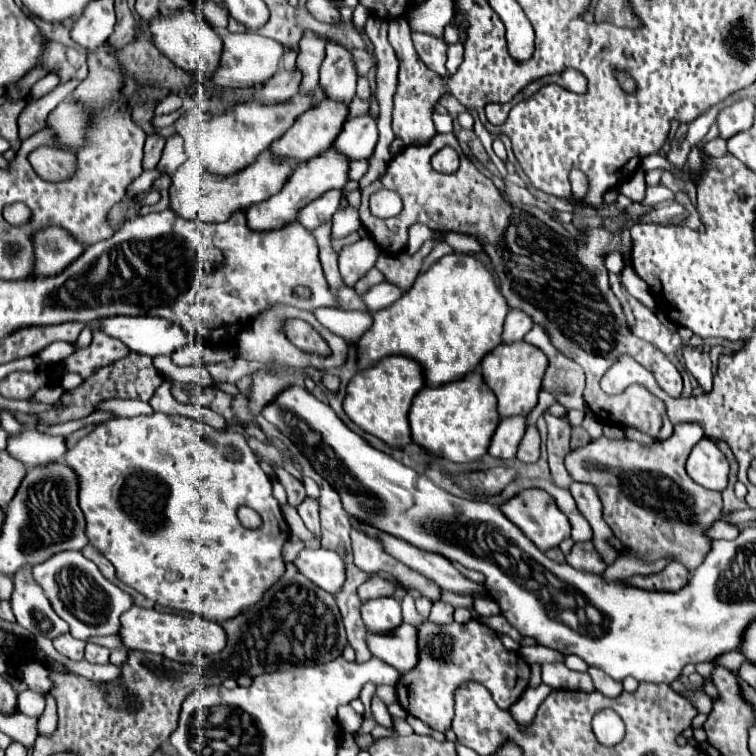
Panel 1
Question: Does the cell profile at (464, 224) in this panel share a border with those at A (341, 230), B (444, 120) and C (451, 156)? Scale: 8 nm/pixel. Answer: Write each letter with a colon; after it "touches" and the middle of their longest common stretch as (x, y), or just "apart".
A: touches (359, 216)
B: touches (444, 132)
C: touches (440, 171)

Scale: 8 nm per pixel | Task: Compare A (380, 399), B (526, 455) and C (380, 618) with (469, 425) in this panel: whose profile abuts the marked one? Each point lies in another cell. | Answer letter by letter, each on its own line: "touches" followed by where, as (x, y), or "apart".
A: touches (408, 415)
B: apart
C: apart

